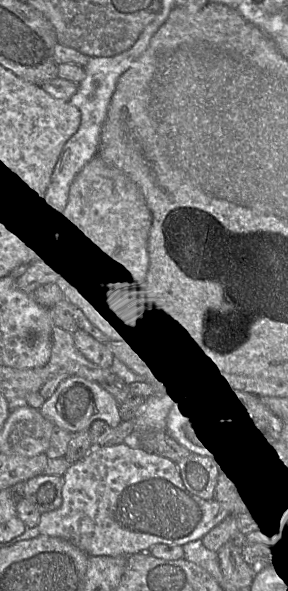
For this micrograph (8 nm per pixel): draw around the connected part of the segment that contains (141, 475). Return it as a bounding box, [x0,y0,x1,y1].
[37,444,231,557]

